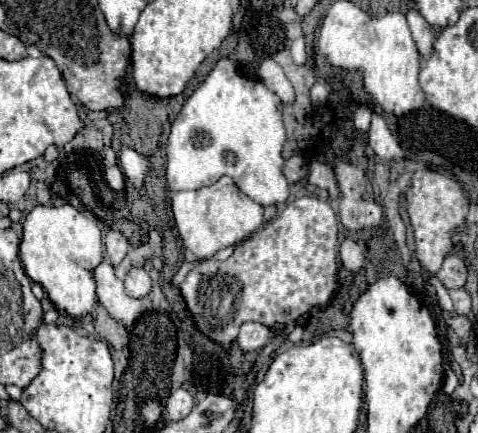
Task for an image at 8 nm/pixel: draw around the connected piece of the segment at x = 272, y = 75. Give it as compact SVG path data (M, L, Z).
M270 57L268 59L260 59L258 67L256 67L256 73L258 73L258 79L268 89L272 89L284 103L292 103L294 101L294 87L286 79L282 67L276 61L272 61Z

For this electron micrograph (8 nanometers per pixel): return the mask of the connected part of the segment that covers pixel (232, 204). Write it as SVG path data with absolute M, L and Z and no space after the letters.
M230 177L198 191L178 191L172 195L172 211L184 247L196 257L212 257L220 249L236 245L262 225L262 205L248 199Z

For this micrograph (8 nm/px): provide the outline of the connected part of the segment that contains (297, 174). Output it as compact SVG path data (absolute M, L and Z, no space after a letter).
M290 157L284 165L284 177L288 179L288 183L300 181L302 177L306 177L306 173L308 173L308 169L306 169L302 157Z

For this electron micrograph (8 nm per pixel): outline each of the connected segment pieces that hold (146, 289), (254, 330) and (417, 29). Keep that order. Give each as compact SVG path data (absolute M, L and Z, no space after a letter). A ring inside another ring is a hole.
M130 269L124 283L130 297L146 297L150 293L150 275L144 269Z
M244 323L240 327L240 335L238 335L238 345L242 353L250 353L250 351L260 351L266 345L270 345L272 341L272 333L268 327L260 325L260 323Z
M416 9L408 11L408 25L410 25L412 37L416 41L416 47L422 55L422 59L428 59L428 55L432 53L432 43L434 43L432 25L428 21L424 21L424 17Z

